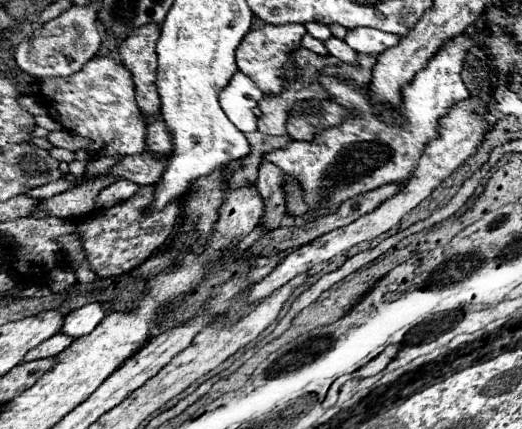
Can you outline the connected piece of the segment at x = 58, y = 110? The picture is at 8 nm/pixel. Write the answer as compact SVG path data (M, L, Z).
M105 57L91 59L73 75L43 79L41 93L51 119L55 119L67 133L93 141L87 147L73 151L75 159L69 163L71 173L83 175L93 161L93 153L99 157L127 157L145 151L147 125L135 101L131 73L121 63Z

